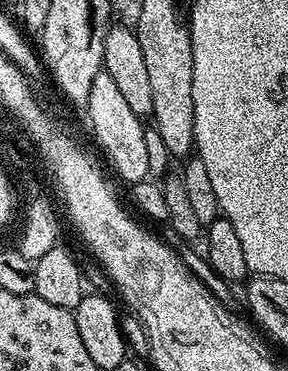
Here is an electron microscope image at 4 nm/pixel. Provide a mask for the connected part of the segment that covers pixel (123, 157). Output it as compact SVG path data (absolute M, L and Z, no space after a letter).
M101 72L94 76L94 84L90 84L90 96L86 107L88 122L92 125L92 134L98 145L104 149L110 165L122 181L135 184L149 177L148 169L152 166L152 154L148 151L148 138L144 135L145 123L126 104L126 96L116 85L114 79Z

